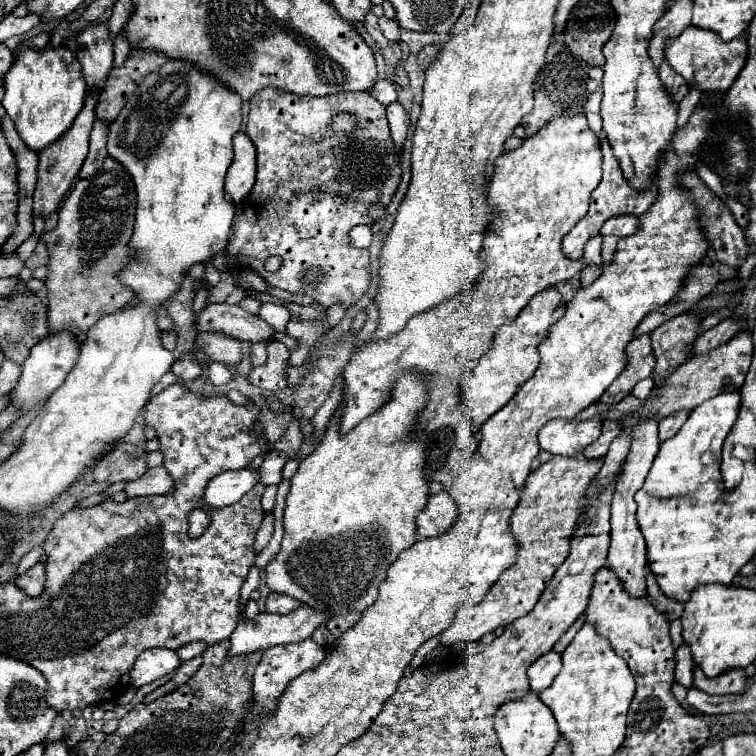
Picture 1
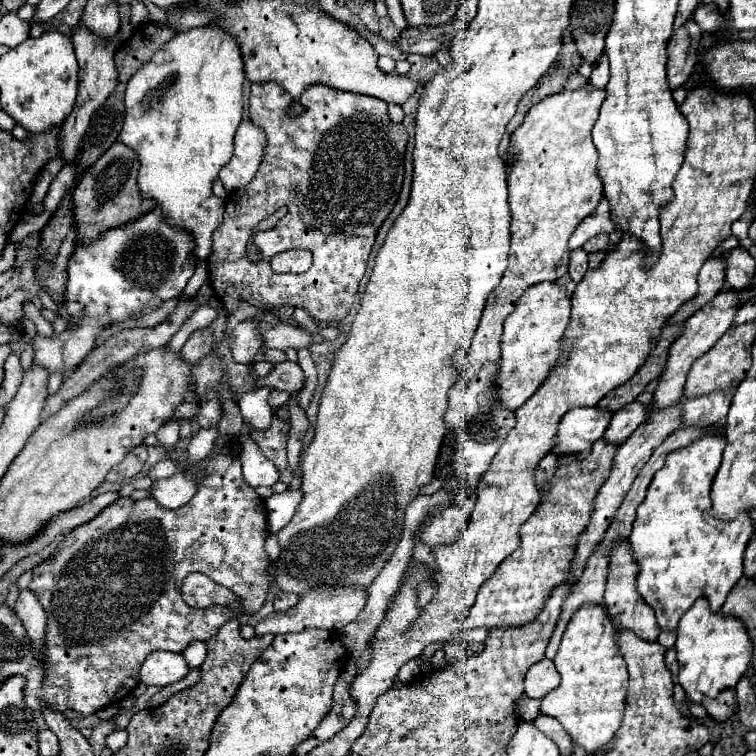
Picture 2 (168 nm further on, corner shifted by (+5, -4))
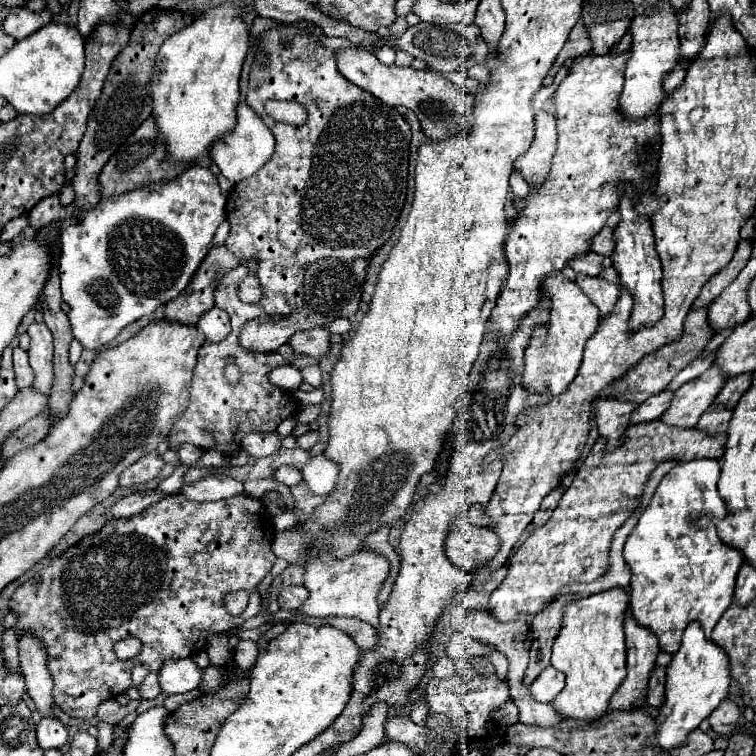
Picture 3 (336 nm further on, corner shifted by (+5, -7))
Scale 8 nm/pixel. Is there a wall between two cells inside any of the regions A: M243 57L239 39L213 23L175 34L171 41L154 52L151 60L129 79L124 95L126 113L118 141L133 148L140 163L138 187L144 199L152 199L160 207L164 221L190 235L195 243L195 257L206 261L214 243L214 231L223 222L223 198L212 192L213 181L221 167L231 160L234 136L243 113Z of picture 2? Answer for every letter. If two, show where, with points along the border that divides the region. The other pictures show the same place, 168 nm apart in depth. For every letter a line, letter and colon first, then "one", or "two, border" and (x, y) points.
A: one

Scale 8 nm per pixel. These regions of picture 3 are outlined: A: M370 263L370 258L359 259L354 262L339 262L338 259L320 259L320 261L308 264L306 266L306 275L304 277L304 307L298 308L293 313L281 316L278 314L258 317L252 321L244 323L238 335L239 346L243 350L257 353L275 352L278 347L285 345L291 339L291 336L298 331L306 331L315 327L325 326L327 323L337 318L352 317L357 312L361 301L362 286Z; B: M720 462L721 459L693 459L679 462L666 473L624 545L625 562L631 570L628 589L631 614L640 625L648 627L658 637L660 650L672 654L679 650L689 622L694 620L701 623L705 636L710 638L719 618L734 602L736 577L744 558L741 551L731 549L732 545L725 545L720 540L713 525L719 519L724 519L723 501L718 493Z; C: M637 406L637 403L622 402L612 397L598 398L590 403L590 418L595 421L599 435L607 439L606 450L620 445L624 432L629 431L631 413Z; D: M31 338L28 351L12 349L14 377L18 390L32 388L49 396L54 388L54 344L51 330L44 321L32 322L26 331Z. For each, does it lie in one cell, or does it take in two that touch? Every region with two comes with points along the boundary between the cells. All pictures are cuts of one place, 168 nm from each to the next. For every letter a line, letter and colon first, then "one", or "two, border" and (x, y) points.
A: one
B: one
C: one
D: two, border (28, 351), (27, 360), (31, 369), (32, 387)

